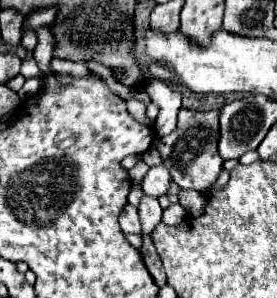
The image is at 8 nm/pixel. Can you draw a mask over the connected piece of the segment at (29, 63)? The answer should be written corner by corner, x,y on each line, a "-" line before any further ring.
27,50
27,57
25,61
22,62
20,74
26,79
35,76
41,76
37,62
35,61
31,51

